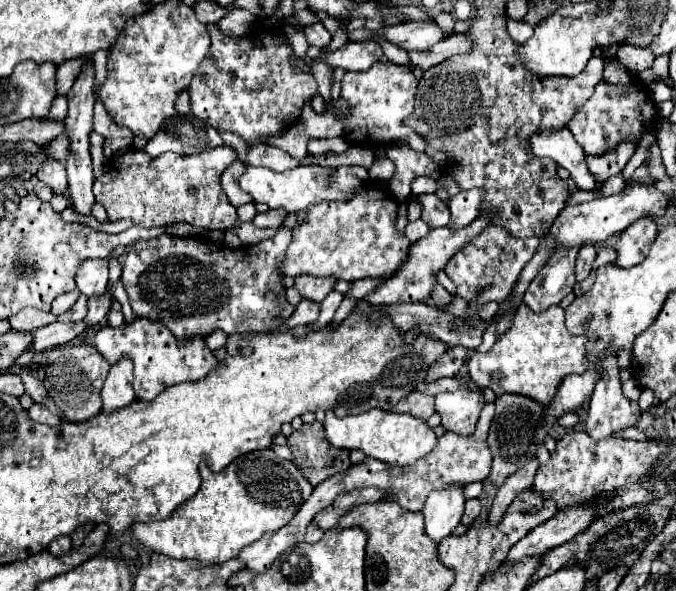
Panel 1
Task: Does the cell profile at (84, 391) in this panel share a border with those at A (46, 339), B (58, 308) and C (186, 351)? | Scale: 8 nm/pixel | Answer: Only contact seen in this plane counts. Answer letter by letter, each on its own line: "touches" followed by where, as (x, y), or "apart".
A: touches (62, 344)
B: apart
C: touches (101, 355)

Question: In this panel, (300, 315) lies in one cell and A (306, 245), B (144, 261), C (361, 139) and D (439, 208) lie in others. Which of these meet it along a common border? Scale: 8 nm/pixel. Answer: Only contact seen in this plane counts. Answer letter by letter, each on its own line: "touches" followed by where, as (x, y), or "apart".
A: apart
B: touches (288, 318)
C: apart
D: apart

